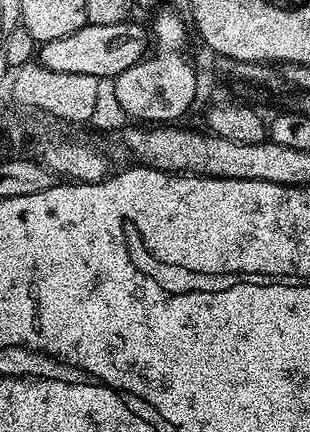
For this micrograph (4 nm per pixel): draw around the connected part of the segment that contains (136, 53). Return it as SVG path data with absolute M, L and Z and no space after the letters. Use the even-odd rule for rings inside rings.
M130 19L123 23L99 23L98 25L85 24L79 31L71 31L71 35L63 35L63 39L51 39L40 42L35 53L35 61L50 71L59 71L60 74L91 75L111 77L116 79L127 67L135 67L150 52L151 37L141 25L136 25L136 20Z

